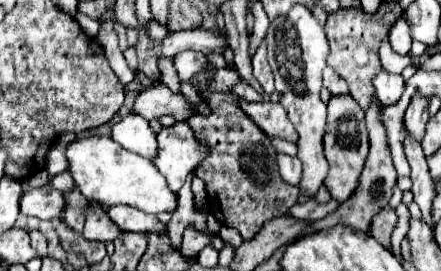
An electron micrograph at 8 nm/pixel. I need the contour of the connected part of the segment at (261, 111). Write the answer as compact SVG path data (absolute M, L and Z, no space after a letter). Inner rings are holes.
M242 99L240 107L248 113L248 117L252 117L252 121L256 121L256 125L260 125L260 129L264 129L264 133L272 137L282 137L292 143L298 141L298 133L286 115L286 109L280 103L272 103L272 101L248 103Z

